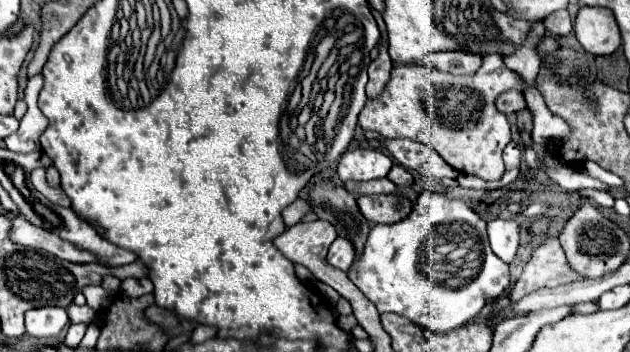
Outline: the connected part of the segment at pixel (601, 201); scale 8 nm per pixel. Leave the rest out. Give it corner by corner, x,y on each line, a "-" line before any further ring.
596,189
580,190
577,192
579,196
590,197
596,205
600,207
614,207
614,197
610,193
604,193
604,191
596,191

